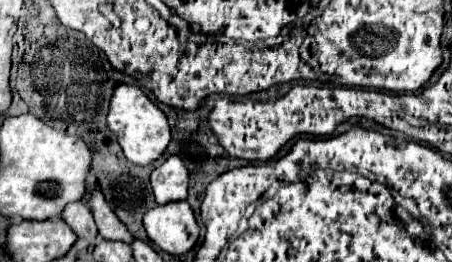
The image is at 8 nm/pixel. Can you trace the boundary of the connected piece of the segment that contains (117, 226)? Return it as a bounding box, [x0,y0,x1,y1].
[87,188,131,244]

